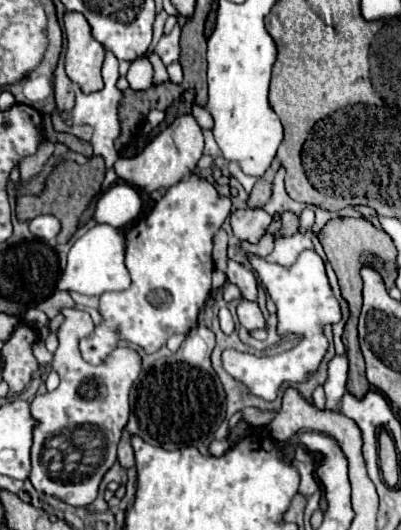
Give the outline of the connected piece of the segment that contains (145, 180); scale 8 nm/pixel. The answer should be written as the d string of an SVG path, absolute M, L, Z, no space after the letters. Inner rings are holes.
M185 113L185 115L179 115L163 133L159 133L139 155L131 159L120 157L115 163L115 173L129 185L145 193L153 193L161 187L171 187L183 177L187 177L195 169L201 153L203 153L201 127L191 113Z

